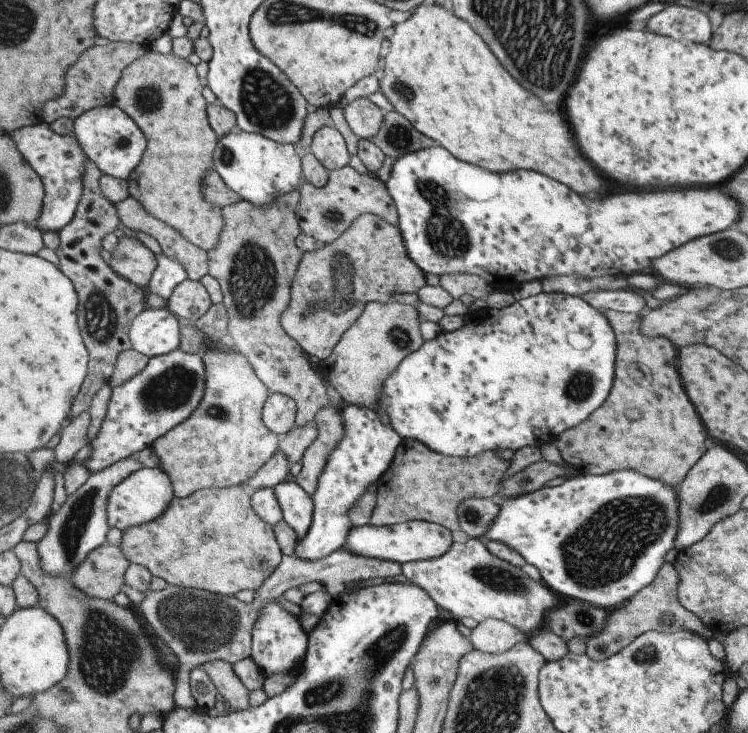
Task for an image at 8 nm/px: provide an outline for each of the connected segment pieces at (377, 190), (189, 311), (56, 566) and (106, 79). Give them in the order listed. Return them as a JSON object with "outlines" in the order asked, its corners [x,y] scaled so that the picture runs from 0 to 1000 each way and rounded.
{"outlines":[[[[467,224],[461,229],[441,233],[440,248],[432,256],[422,255],[413,247],[408,247],[404,254],[404,273],[398,281],[404,317],[434,333],[448,330],[483,293],[491,291],[507,293],[528,307],[535,304],[531,280],[516,248],[496,235],[481,236]]],[[[253,379],[239,387],[223,409],[223,417],[239,434],[259,438],[271,434],[285,416],[286,412],[274,389],[269,383],[257,383]]],[[[172,623],[155,630],[140,641],[123,647],[103,670],[88,681],[79,698],[64,707],[67,726],[51,742],[52,753],[56,757],[56,774],[64,784],[70,787],[98,786],[98,782],[127,749],[143,741],[143,731],[150,719],[146,712],[148,670],[191,637],[194,636],[187,628]]],[[[136,56],[111,72],[103,87],[99,87],[88,104],[88,127],[66,138],[59,145],[59,164],[74,166],[76,161],[88,158],[99,166],[110,156],[120,150],[155,142],[154,124],[162,109],[164,97],[182,82],[198,72],[197,63],[167,56]]]]}

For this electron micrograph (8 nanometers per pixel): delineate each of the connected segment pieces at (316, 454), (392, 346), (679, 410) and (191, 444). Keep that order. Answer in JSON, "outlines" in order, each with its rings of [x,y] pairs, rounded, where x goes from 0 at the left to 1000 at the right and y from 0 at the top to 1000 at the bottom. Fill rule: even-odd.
{"outlines":[[[[434,555],[421,570],[426,580],[426,595],[404,625],[404,644],[396,656],[414,674],[425,667],[425,655],[441,628],[441,619],[451,611],[452,603],[461,596],[461,577],[457,572],[456,557]]],[[[495,412],[484,432],[459,457],[443,486],[433,492],[432,513],[469,553],[500,559],[512,578],[521,577],[520,563],[507,554],[515,520],[533,502],[545,484],[566,471],[563,439],[556,415]]],[[[814,422],[810,430],[826,457],[824,514],[816,542],[783,574],[750,591],[741,604],[749,611],[758,633],[775,647],[807,648],[844,640],[904,664],[943,618],[945,592],[908,524],[908,513],[902,508],[902,475],[890,458],[870,461],[861,457],[856,428]]],[[[295,465],[291,471],[285,468],[278,476],[270,479],[271,488],[275,494],[275,538],[269,544],[269,551],[261,558],[261,562],[239,581],[227,587],[221,595],[217,595],[211,602],[207,602],[205,611],[207,617],[217,625],[215,638],[229,651],[233,658],[233,667],[235,678],[250,679],[269,667],[289,667],[303,666],[313,663],[326,663],[329,658],[340,651],[356,633],[360,630],[374,614],[376,598],[368,588],[364,588],[358,581],[352,578],[352,554],[357,548],[357,540],[361,539],[358,527],[346,516],[341,508],[341,501],[336,492],[322,479],[311,475],[307,465]]]]}

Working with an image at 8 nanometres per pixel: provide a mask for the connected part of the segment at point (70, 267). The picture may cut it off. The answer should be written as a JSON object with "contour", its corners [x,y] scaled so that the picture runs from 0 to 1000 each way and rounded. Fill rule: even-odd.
{"contour":[[[119,216],[114,235],[112,266],[98,300],[80,314],[80,334],[74,341],[82,368],[104,394],[107,407],[104,441],[120,480],[116,516],[100,544],[95,573],[119,559],[127,535],[146,523],[151,505],[148,497],[154,497],[156,486],[178,475],[174,460],[175,446],[186,427],[198,419],[197,396],[156,374],[135,349],[138,322],[154,317],[163,299],[158,293],[156,280],[138,265],[134,248],[139,235]]]}

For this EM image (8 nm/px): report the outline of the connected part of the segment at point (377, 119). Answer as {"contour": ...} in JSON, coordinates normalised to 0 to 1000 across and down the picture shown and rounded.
{"contour":[[[491,132],[475,134],[461,145],[460,154],[469,177],[481,190],[497,190],[512,172],[516,158]]]}

